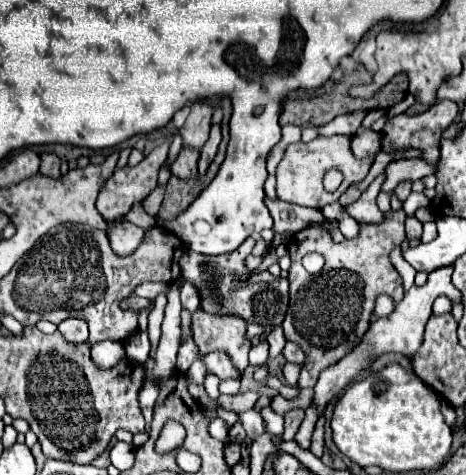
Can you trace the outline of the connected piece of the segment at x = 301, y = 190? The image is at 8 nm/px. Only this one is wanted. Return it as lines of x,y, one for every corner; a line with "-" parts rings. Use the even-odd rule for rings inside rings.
336,134
336,136
318,136
308,144
288,144
284,150
284,158
278,164
276,170
276,194
280,200
290,202
290,204
298,204
298,206
306,206
306,208
316,208
322,210
326,204
336,202
344,190
352,184
358,184
366,178
374,156
372,158
354,158
352,150
350,150
350,140
352,136
344,136
344,134
-
330,168
338,168
344,174
344,182
340,184
340,188
336,192
326,192
322,186
322,178

